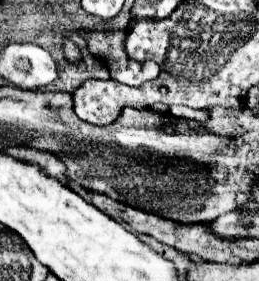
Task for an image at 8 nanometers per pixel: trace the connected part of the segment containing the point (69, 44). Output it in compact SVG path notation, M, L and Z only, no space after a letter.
M64 38L64 42L62 42L62 54L64 54L64 58L66 58L68 62L72 62L72 64L76 64L76 62L82 60L80 48L78 48L70 38Z

